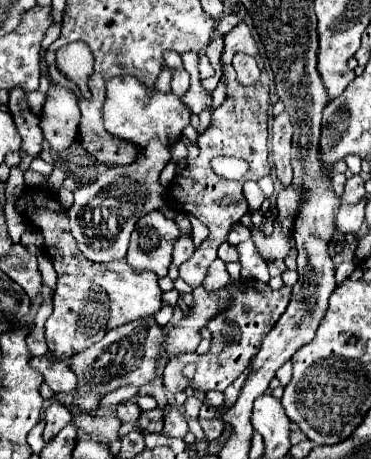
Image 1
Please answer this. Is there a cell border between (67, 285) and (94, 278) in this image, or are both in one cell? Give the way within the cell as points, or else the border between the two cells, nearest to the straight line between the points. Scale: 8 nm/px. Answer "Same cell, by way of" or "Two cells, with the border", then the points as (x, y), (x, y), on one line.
Same cell, by way of (81, 283)

